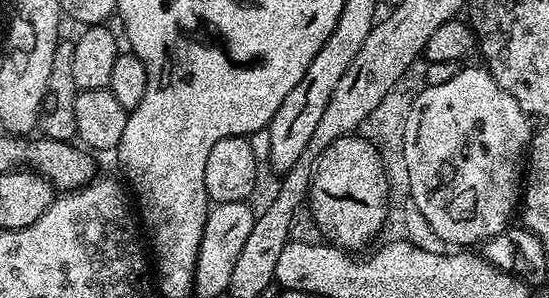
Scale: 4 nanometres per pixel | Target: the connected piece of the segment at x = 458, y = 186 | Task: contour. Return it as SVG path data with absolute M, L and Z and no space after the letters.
M479 67L479 69L459 68L458 73L452 75L452 79L448 79L448 83L426 85L419 93L417 90L413 94L410 110L404 123L404 163L408 163L411 202L418 208L420 215L424 215L424 219L428 219L432 231L436 231L436 235L440 235L449 244L451 241L454 244L451 246L454 247L474 247L472 245L476 244L475 246L477 246L479 243L485 243L496 234L504 232L511 224L510 216L513 213L515 216L520 205L520 194L524 189L524 158L528 153L531 136L531 118L522 110L520 103L516 103L516 99L512 99L512 95L508 95L508 91L504 91L504 87L500 87L500 83L496 83L490 70L485 67Z

